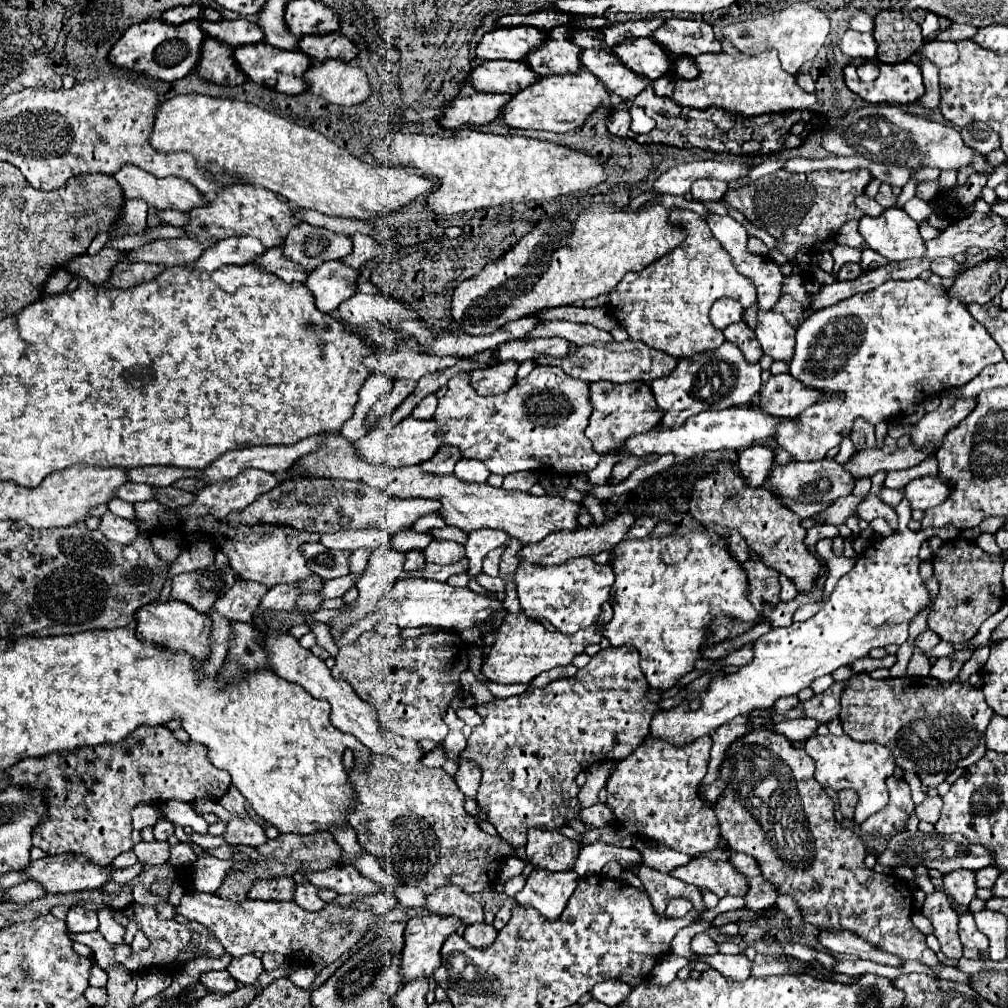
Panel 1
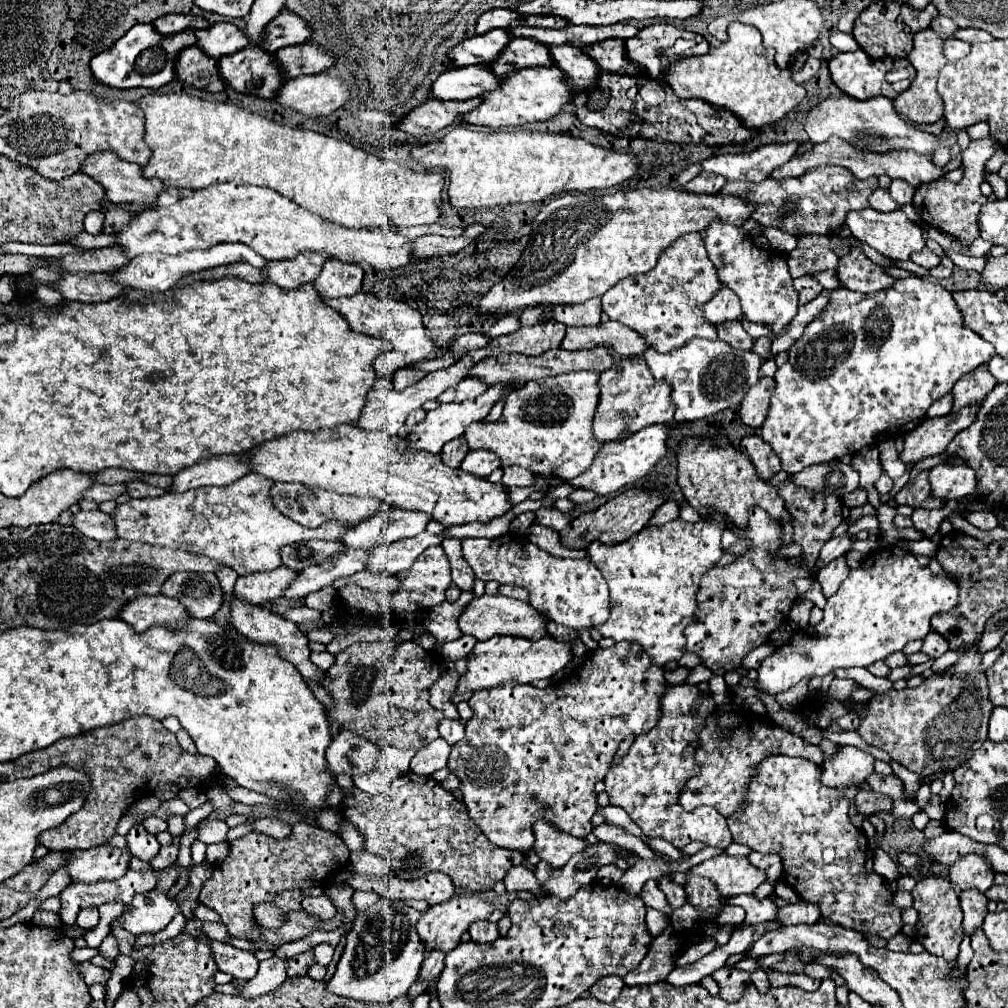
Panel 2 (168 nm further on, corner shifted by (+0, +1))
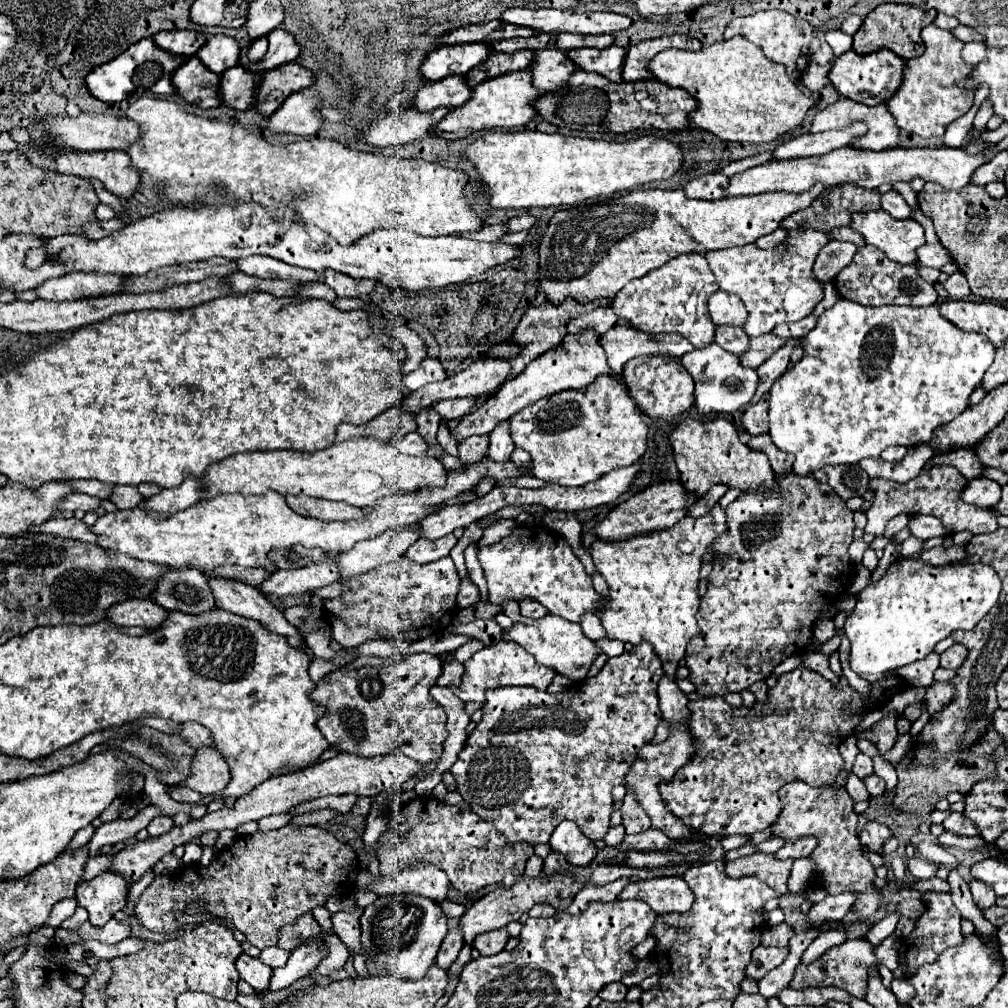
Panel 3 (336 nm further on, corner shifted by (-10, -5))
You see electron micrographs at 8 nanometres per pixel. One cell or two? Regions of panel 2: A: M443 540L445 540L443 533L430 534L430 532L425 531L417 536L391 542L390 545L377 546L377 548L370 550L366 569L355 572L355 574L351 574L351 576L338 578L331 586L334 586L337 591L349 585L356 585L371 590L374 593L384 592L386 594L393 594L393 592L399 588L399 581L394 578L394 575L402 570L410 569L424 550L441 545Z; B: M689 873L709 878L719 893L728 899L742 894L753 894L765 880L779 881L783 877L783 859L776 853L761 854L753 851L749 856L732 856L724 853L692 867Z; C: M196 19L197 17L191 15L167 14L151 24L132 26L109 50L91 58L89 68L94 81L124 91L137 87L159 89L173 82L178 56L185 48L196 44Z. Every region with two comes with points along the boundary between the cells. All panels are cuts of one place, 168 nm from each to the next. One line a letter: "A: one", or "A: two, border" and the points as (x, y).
A: two, border (364, 569), (368, 569), (376, 574), (381, 573), (393, 576)
B: two, border (747, 856), (747, 860), (752, 865), (761, 869), (766, 874), (767, 879)
C: two, border (153, 23), (153, 27), (163, 34), (177, 33), (185, 29), (193, 31)

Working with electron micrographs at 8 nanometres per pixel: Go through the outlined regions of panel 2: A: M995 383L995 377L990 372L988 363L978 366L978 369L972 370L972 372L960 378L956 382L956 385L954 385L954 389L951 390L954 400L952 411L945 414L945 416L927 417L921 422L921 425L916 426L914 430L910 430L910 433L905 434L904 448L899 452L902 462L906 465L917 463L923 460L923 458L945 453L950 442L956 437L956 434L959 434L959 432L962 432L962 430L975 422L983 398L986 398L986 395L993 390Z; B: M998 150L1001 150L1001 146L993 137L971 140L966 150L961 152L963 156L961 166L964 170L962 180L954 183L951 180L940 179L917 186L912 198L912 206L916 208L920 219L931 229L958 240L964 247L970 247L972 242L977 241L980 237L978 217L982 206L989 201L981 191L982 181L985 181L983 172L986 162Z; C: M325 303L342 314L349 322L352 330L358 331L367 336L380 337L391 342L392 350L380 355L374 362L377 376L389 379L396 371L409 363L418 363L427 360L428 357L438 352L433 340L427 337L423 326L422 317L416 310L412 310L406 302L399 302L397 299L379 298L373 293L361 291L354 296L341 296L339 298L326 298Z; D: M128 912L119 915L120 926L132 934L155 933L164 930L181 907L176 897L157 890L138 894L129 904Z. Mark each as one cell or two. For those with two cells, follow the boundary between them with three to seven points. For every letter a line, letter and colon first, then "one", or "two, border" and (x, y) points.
A: two, border (980, 403), (964, 405), (959, 409), (951, 411)
B: one
C: one
D: one

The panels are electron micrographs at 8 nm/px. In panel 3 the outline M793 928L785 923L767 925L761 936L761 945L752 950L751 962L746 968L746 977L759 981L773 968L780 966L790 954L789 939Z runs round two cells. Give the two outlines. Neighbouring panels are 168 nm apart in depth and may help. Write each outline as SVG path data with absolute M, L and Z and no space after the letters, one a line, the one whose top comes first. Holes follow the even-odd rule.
M785 922L767 925L763 930L763 936L761 936L761 945L766 947L789 946L789 939L794 933L793 928Z
M759 945L752 950L751 962L746 968L746 977L759 981L773 968L780 966L790 954L790 947L766 947Z

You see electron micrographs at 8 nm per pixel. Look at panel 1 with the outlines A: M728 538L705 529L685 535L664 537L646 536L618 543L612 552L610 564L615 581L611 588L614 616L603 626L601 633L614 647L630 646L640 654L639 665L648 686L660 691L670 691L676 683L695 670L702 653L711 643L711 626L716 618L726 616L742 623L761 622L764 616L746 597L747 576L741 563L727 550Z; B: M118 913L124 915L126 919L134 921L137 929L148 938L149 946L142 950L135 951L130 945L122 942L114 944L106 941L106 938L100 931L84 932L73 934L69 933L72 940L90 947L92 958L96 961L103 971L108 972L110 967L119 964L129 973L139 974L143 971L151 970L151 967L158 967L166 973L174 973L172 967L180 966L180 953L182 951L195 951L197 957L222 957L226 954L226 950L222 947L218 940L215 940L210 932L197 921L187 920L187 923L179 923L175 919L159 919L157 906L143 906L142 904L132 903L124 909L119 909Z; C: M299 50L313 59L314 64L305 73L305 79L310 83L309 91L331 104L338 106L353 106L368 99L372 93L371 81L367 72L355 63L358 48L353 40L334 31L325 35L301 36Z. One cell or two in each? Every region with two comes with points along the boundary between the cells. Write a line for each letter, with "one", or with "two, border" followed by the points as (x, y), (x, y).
A: one
B: one
C: two, border (354, 60), (343, 61), (336, 57), (314, 63)

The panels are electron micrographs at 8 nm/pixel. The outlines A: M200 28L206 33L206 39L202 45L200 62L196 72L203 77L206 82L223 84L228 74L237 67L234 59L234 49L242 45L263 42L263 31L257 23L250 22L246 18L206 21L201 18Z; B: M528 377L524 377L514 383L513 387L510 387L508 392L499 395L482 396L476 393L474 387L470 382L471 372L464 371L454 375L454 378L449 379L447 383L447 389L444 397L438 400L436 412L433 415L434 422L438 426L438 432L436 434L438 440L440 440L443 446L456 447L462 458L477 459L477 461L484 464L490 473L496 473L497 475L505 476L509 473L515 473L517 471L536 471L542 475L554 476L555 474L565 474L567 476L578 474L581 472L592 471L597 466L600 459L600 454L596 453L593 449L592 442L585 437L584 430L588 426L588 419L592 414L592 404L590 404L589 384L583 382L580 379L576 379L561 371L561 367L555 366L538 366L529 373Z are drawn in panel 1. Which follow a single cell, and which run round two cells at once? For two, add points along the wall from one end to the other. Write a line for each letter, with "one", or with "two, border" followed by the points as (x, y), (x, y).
A: two, border (206, 36), (218, 38), (234, 47)
B: one

